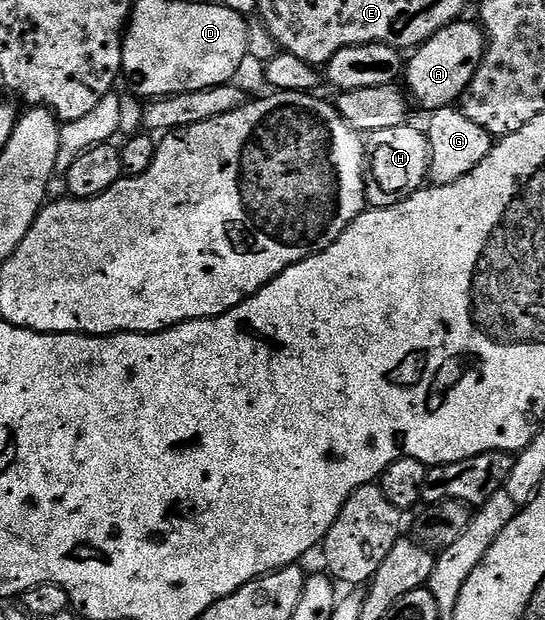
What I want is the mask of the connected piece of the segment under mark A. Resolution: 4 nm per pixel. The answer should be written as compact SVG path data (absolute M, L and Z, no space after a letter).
M460 18L437 30L433 38L410 53L411 60L409 56L405 64L405 88L410 99L427 108L428 113L433 113L438 108L452 107L462 97L477 66L483 60L483 51L487 49L485 32L478 23L475 24L470 24L467 18Z

